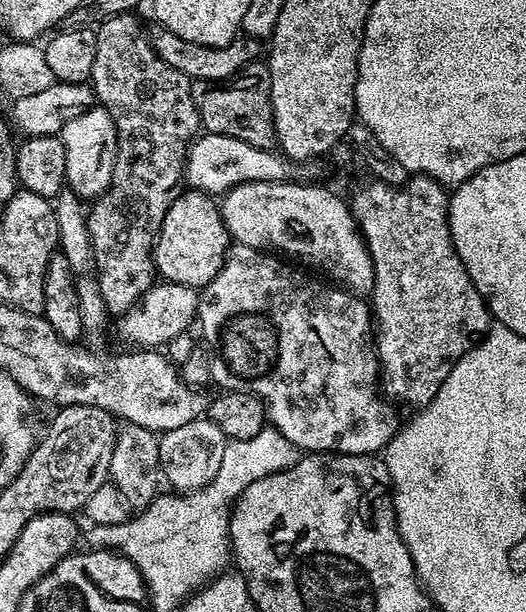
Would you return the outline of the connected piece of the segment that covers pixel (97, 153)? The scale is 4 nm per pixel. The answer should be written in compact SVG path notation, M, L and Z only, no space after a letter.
M95 104L89 110L85 110L80 116L68 120L68 124L62 126L60 135L64 144L64 156L66 157L66 183L69 189L75 191L83 200L96 200L112 184L112 172L116 168L116 152L118 151L118 133L112 116L101 104Z

